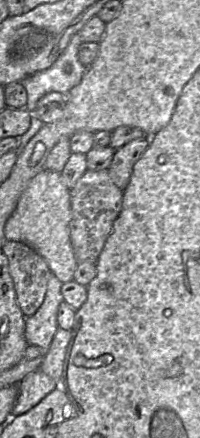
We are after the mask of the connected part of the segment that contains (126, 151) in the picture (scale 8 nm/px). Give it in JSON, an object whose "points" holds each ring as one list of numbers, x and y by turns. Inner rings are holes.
{"points":[[150,137,132,140,117,149,108,168,114,184,122,191,130,182,130,177,136,162,142,157,149,146]]}

